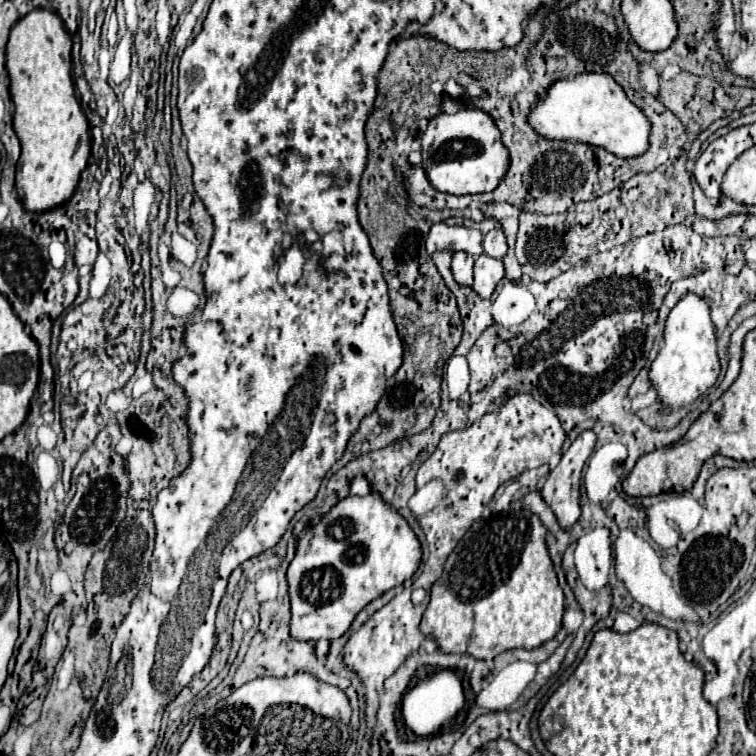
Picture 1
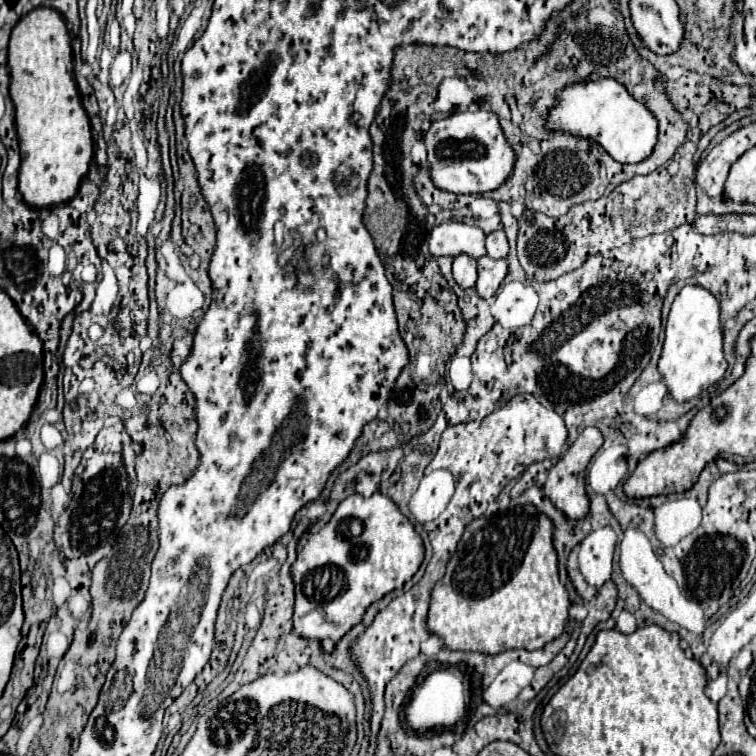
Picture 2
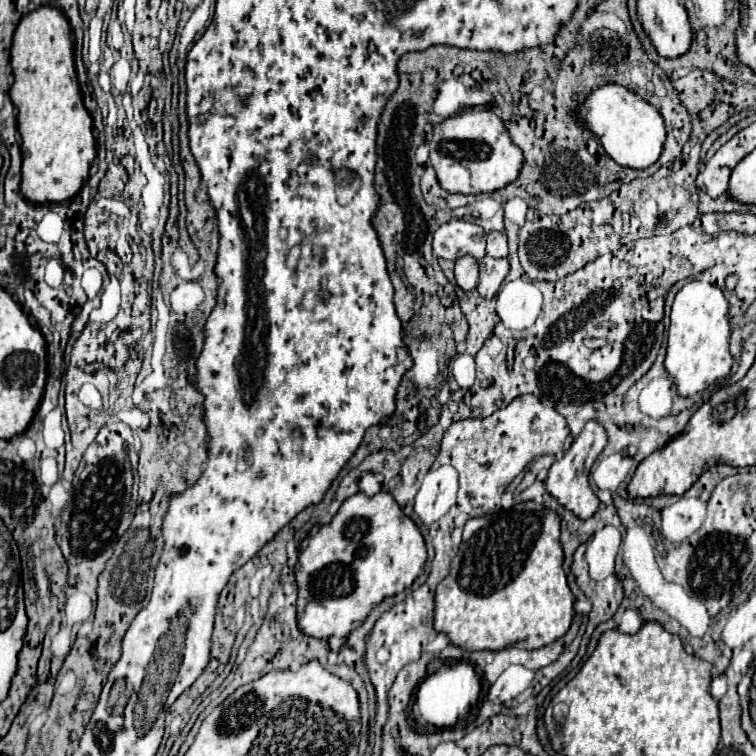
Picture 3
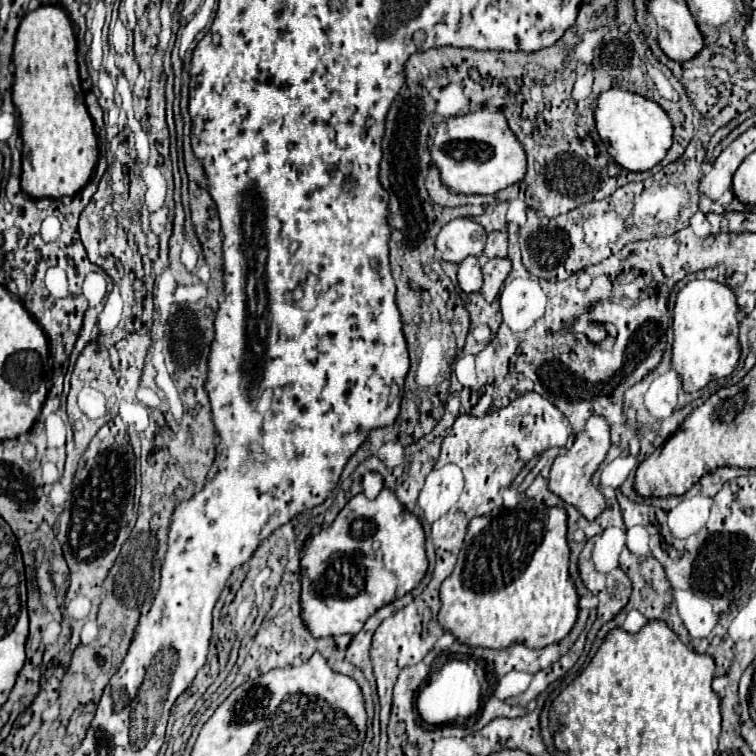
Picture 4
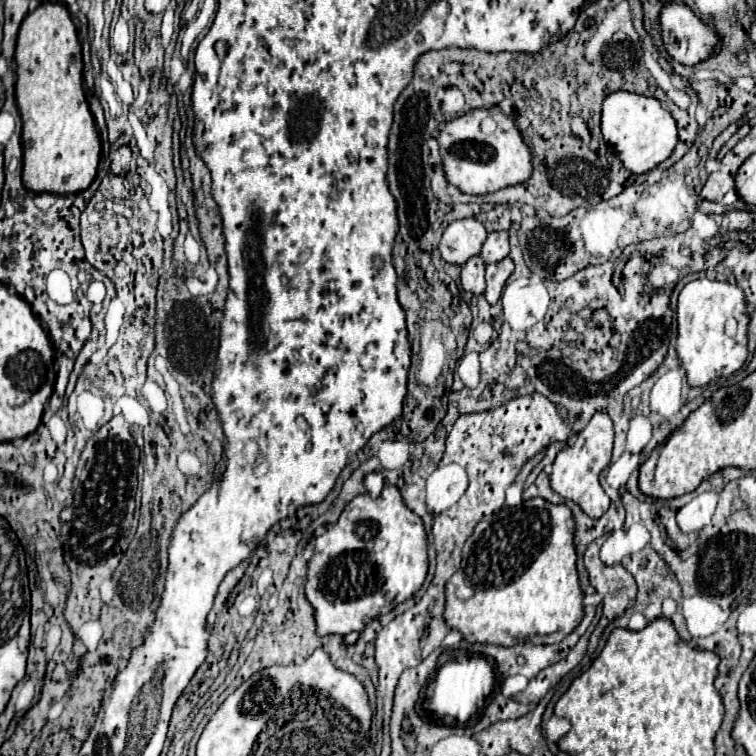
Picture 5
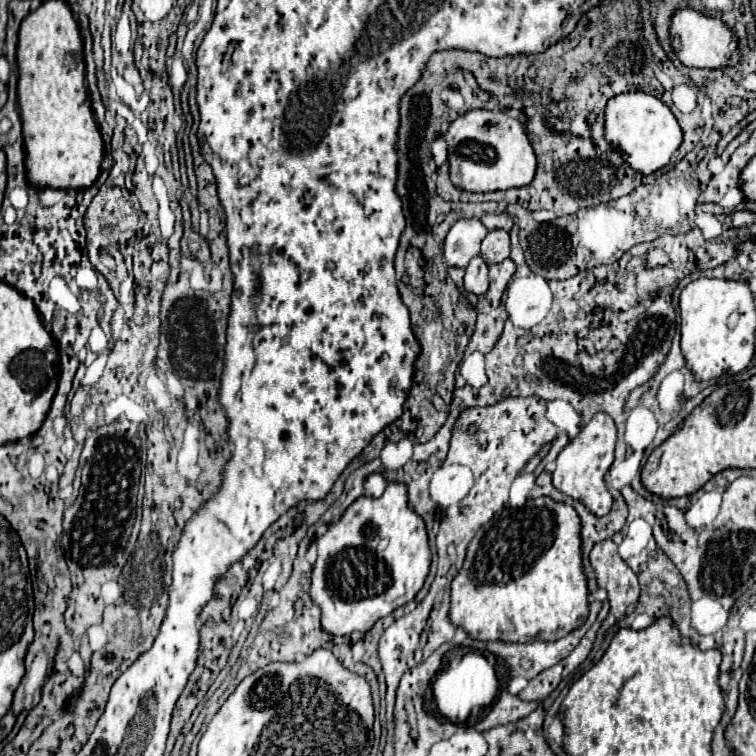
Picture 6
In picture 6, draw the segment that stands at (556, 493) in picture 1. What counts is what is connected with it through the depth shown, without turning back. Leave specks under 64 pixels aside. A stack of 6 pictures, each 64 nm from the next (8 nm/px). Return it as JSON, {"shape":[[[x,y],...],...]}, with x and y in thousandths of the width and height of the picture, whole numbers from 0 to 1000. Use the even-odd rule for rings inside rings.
{"shape":[[[794,545],[738,601],[735,622],[730,624],[733,646],[759,661],[767,661],[775,669],[775,675],[780,675],[786,683],[799,683],[810,672],[810,656],[804,653],[804,646],[799,640],[799,627],[812,611],[812,587],[815,587],[812,556],[804,548]]]}

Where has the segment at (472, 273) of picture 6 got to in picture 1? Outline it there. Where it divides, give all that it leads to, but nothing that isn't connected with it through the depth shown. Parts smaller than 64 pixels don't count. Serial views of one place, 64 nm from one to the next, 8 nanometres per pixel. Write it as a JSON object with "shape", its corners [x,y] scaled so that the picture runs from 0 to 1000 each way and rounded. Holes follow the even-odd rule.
{"shape":[[[601,333],[598,339],[598,362],[601,370],[611,378],[624,378],[624,349],[627,341],[616,333]]]}

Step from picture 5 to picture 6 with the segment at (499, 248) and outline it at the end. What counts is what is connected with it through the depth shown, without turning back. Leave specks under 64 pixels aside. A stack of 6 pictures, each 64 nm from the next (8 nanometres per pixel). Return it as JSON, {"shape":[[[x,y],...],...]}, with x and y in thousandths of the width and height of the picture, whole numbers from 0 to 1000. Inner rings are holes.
{"shape":[[[669,304],[646,307],[646,312],[638,320],[635,339],[640,341],[640,347],[646,352],[669,344],[675,339],[675,312],[672,312],[672,307]]]}

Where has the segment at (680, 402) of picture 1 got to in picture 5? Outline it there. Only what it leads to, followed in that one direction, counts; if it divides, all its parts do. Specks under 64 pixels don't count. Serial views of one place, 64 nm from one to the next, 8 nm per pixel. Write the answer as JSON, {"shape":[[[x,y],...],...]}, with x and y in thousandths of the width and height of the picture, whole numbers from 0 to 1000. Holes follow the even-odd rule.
{"shape":[[[923,368],[902,381],[894,407],[897,426],[894,468],[915,513],[931,511],[952,497],[966,497],[984,484],[989,474],[987,463],[989,423],[992,418],[987,415],[987,397],[974,376]]]}

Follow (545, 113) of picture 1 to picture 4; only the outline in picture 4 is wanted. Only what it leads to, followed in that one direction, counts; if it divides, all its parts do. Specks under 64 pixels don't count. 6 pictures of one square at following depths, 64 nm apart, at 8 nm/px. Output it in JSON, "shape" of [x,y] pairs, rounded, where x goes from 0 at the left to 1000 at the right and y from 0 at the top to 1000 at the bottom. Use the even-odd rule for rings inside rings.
{"shape":[[[807,116],[791,124],[786,161],[810,212],[836,228],[862,225],[889,193],[889,164],[884,151],[865,132],[849,130],[825,116]]]}

